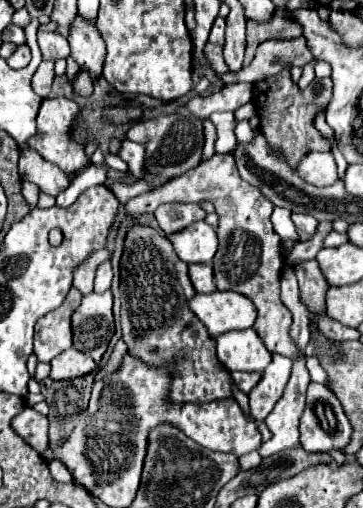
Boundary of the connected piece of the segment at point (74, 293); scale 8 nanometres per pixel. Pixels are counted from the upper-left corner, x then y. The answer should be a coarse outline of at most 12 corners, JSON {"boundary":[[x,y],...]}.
{"boundary":[[70,289],[64,303],[36,325],[34,353],[52,361],[72,347],[70,315],[82,295]]}

